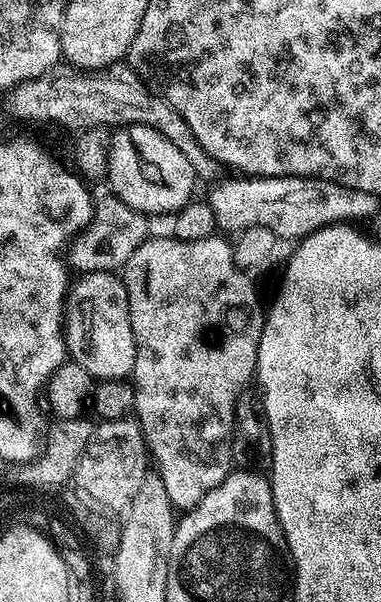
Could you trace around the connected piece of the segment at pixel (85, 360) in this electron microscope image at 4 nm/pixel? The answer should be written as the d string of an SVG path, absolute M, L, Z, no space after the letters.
M85 273L78 278L80 281L70 286L67 295L67 304L65 306L65 340L67 342L67 351L70 360L76 361L81 367L85 367L85 371L89 371L89 375L96 379L104 381L117 381L120 379L130 378L133 367L135 366L135 340L133 339L133 327L129 319L129 299L127 298L127 288L123 282L122 276L115 273Z

